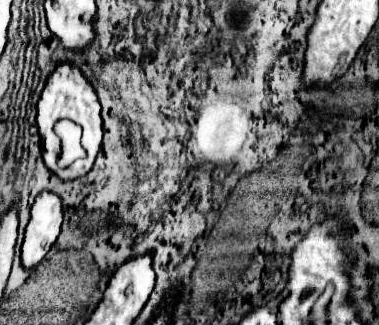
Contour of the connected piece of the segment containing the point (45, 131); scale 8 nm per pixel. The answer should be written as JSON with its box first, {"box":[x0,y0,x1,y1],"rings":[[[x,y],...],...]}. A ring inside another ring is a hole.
{"box":[38,63,104,181],"rings":[[[62,63],[62,65],[56,67],[56,71],[50,75],[50,79],[48,79],[48,83],[42,91],[42,97],[38,101],[38,129],[40,129],[40,135],[54,135],[52,127],[58,119],[70,119],[84,129],[82,147],[86,149],[86,159],[76,161],[66,169],[56,169],[56,157],[54,155],[48,155],[48,157],[44,155],[44,163],[62,181],[74,181],[74,179],[84,177],[92,169],[94,159],[96,159],[96,155],[100,151],[100,145],[102,145],[104,129],[102,129],[102,117],[100,117],[100,103],[98,103],[98,97],[96,97],[92,85],[88,83],[88,79],[84,79],[80,75],[80,71],[76,71],[76,67],[72,67],[68,63]]]}

